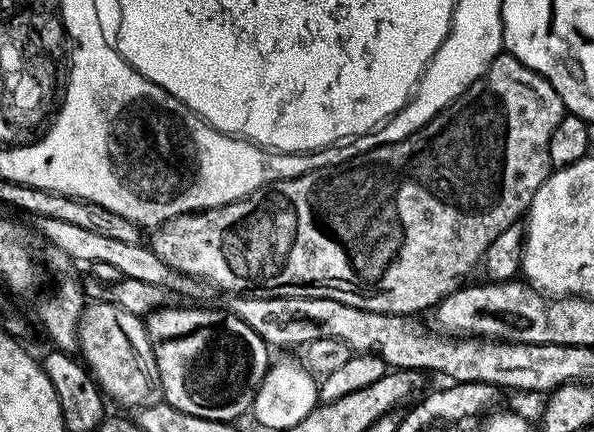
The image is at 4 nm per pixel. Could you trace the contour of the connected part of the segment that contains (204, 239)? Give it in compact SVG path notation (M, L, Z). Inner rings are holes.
M500 54L488 66L486 73L464 94L460 94L444 110L440 110L420 130L416 130L408 138L397 140L391 144L381 144L372 150L360 153L353 160L345 160L339 164L329 164L327 168L314 168L302 176L293 176L291 180L276 180L258 188L239 200L221 204L219 208L203 208L200 212L185 212L173 216L153 229L154 237L148 240L148 247L167 264L172 271L180 275L192 276L203 280L215 288L223 288L229 294L277 294L280 296L303 296L304 298L328 298L336 302L344 302L348 306L356 306L365 312L379 312L389 316L414 316L444 299L449 292L455 292L463 283L462 280L475 267L481 265L482 255L496 242L496 234L508 230L508 226L519 223L526 215L536 190L551 174L548 158L548 138L552 138L552 130L562 120L564 109L560 94L552 90L549 82L536 70L524 66L514 56Z

